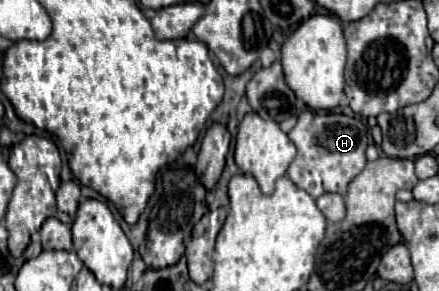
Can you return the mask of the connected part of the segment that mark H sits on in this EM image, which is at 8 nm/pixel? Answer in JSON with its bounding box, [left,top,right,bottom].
[288,111,368,199]

